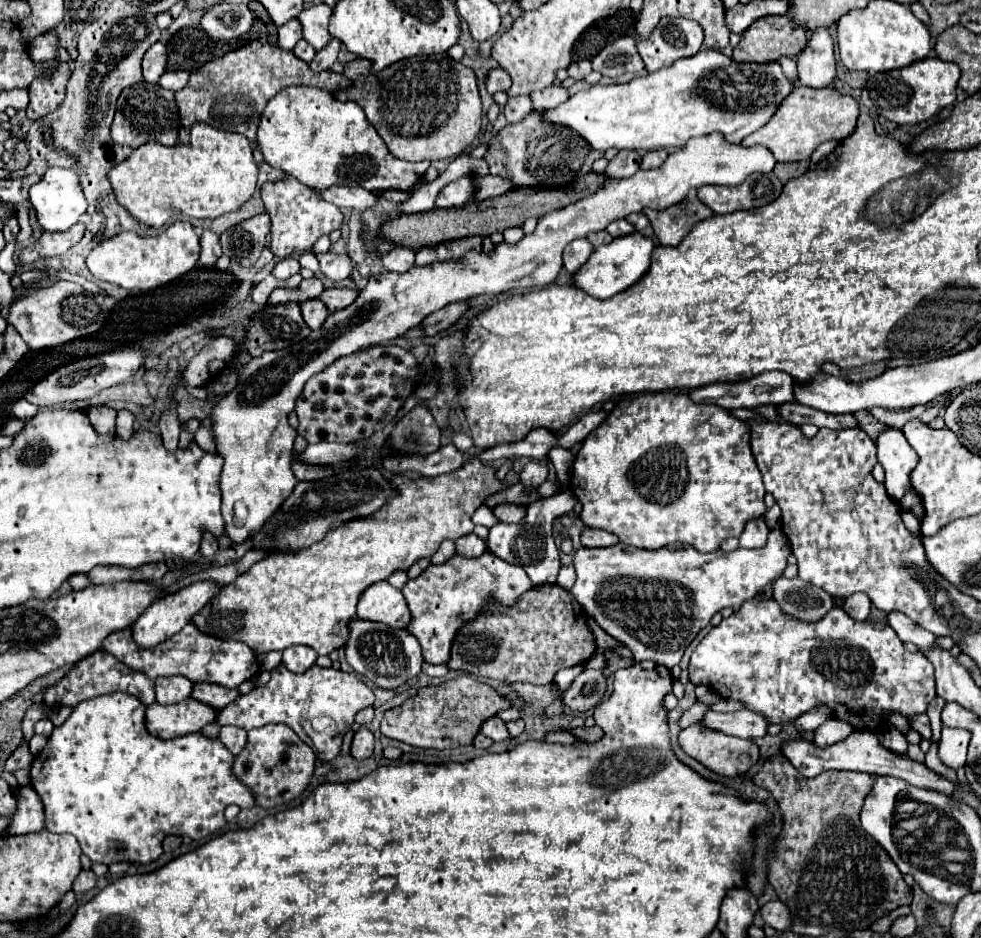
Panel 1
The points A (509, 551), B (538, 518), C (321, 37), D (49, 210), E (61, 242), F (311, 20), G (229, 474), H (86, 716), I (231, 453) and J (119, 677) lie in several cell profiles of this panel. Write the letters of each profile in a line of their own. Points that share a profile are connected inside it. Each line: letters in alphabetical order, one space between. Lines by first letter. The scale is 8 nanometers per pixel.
A B
C F
D
E
G I
H
J

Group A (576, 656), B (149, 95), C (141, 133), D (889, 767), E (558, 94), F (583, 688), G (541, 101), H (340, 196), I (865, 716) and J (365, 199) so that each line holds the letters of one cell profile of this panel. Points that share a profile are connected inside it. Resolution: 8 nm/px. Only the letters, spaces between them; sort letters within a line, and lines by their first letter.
A
B C
D
E G
F
H J
I

